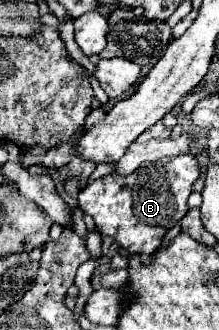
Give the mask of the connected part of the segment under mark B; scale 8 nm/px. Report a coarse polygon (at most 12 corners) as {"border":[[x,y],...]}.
{"border":[[194,155],[80,191],[102,235],[152,255],[188,213]]}

